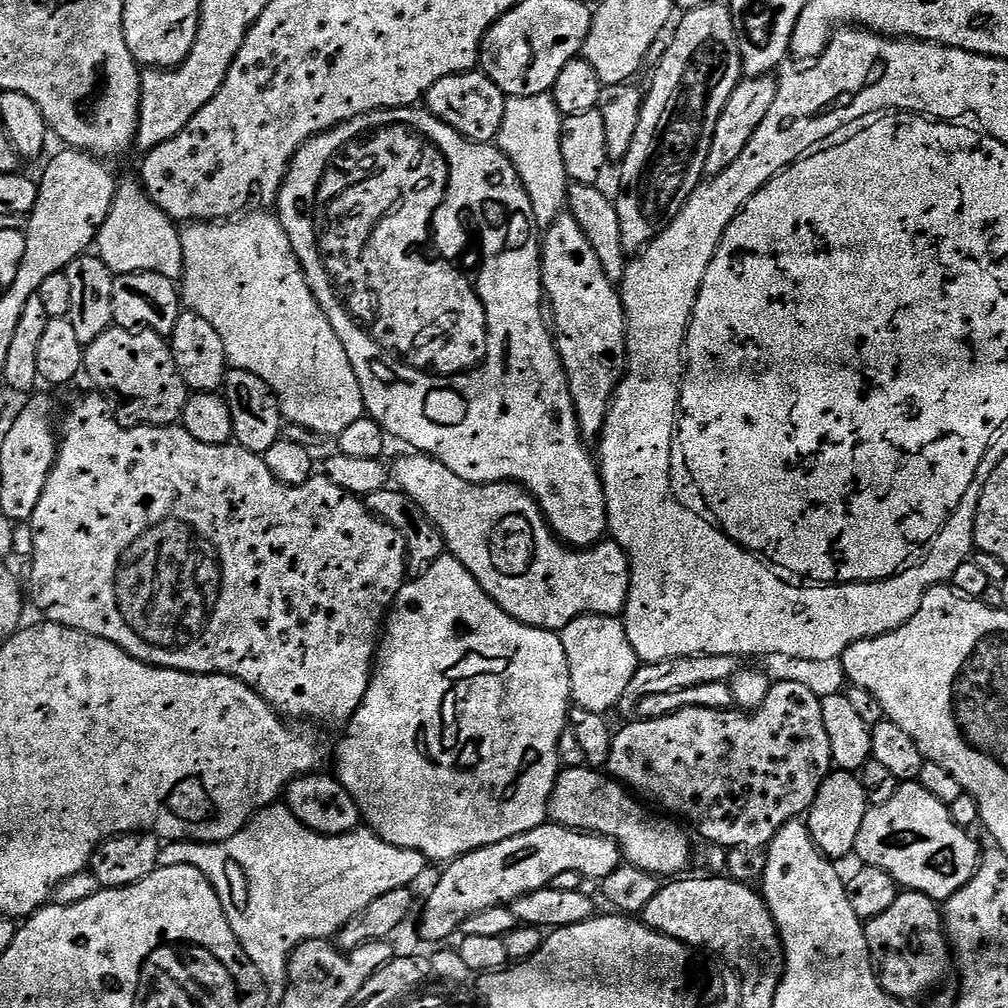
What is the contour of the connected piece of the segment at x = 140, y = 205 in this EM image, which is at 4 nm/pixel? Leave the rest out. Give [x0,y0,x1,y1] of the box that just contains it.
[94,179,184,282]

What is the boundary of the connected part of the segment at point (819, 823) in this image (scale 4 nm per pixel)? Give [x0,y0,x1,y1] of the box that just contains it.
[806,770,870,862]

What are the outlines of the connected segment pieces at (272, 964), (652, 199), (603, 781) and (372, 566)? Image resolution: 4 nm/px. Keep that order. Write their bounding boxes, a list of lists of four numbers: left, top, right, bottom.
[[160,806,430,1006],[614,2,744,254],[548,766,692,878],[30,390,409,725]]

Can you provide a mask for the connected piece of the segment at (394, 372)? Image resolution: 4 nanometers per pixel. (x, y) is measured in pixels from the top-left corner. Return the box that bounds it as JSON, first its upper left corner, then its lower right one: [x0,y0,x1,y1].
[274,106,608,550]

